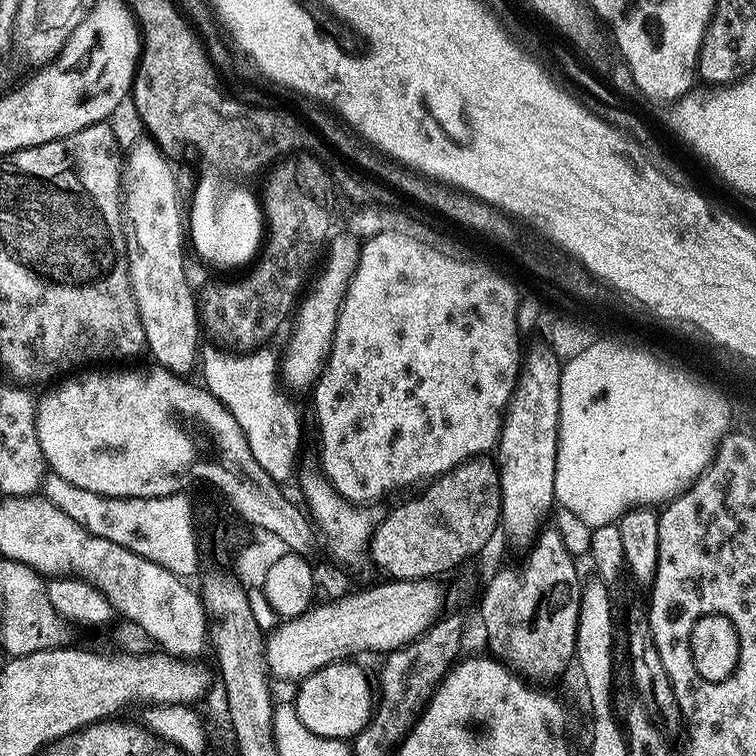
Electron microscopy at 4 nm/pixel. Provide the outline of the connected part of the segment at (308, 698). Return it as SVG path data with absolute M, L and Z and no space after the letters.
M337 662L311 672L299 681L300 693L294 697L298 718L314 734L331 740L347 741L369 727L374 715L374 688L368 685L368 676L353 662Z

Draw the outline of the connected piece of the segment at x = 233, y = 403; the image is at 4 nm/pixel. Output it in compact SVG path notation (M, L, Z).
M218 350L205 351L202 356L203 383L211 399L216 404L226 406L226 410L234 414L242 434L246 434L250 454L254 454L258 466L262 466L262 470L266 470L272 480L285 482L291 478L292 471L296 468L296 455L300 452L300 420L276 389L277 377L273 365L271 368L267 358L260 355L229 356Z

